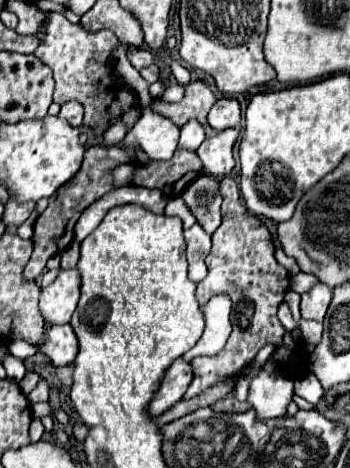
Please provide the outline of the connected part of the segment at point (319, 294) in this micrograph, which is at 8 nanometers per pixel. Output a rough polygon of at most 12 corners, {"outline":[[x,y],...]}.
{"outline":[[314,285],[302,295],[302,319],[322,321],[332,289]]}

